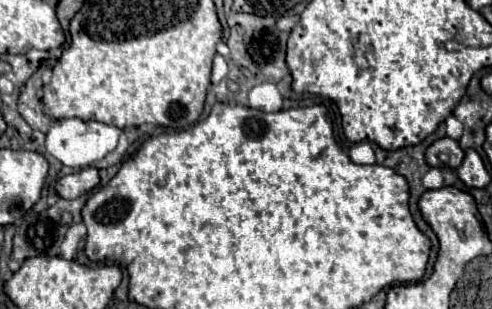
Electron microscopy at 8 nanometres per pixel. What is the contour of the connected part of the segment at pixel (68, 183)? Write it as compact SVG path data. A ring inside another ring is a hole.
M85 168L81 172L73 172L73 174L59 178L55 188L57 188L59 196L73 200L73 198L79 198L79 196L91 192L97 184L99 184L99 170L97 168Z

